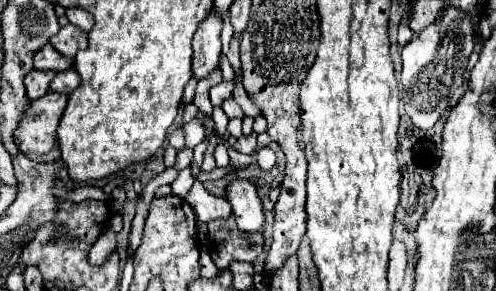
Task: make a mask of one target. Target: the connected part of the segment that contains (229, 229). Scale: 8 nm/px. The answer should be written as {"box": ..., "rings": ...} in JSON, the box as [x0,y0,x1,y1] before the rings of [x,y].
{"box":[209,217,265,269],"rings":[[[235,217],[215,219],[209,223],[209,253],[219,269],[227,269],[231,261],[253,263],[263,251],[265,237],[259,233],[243,233],[235,225]]]}

